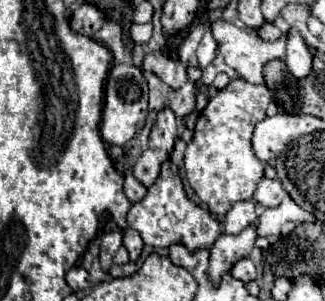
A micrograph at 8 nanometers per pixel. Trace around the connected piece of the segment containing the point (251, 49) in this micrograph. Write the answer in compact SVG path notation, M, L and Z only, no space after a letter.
M214 20L210 28L226 64L252 84L264 84L262 68L268 60L286 56L286 36L276 42L264 42L258 34L240 30L224 20Z

